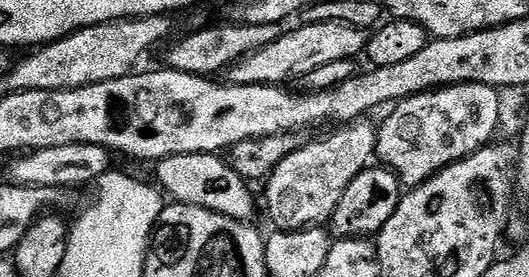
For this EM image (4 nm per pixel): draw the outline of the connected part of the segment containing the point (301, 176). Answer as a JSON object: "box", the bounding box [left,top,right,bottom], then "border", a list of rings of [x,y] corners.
{"box":[264,121,377,231],"border":[[[355,121],[341,126],[329,139],[320,139],[317,143],[305,142],[290,157],[286,157],[272,170],[264,187],[264,203],[268,206],[268,215],[272,218],[272,227],[277,231],[302,231],[306,227],[318,227],[327,224],[338,209],[338,201],[342,201],[342,193],[346,193],[346,185],[358,177],[358,173],[365,171],[376,159],[377,124]]]}

